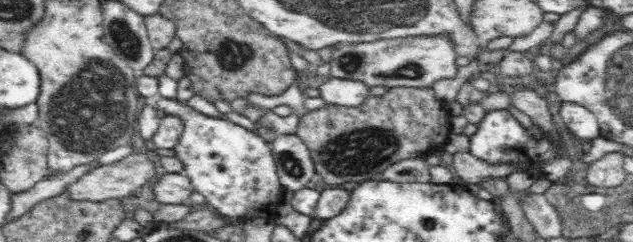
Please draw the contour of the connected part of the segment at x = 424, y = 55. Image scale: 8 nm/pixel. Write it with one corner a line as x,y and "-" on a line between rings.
448,34
435,36
405,36
383,38
375,42
339,43
330,60
330,76
360,80
367,86
431,87
441,78
455,78
457,74
456,52

